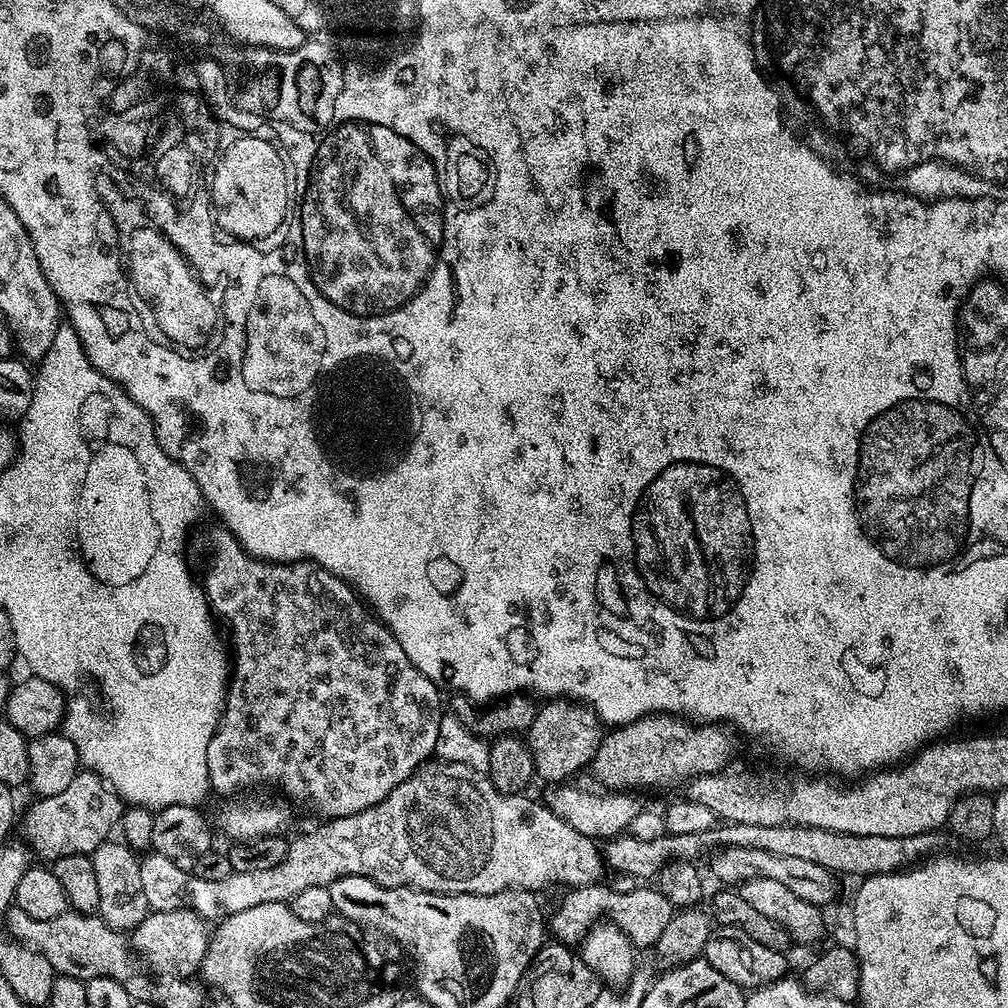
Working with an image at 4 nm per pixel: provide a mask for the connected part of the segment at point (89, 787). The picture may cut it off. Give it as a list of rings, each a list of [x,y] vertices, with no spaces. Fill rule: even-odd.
[[[91,770],[81,771],[80,775],[74,778],[74,782],[70,782],[70,786],[62,790],[62,794],[45,796],[35,802],[37,804],[29,810],[28,821],[25,822],[24,828],[28,831],[27,841],[30,843],[31,851],[37,857],[40,855],[44,859],[41,861],[44,862],[51,862],[63,856],[86,856],[95,852],[98,846],[109,843],[111,836],[108,835],[112,831],[117,831],[126,809],[124,801],[117,796],[108,781]]]

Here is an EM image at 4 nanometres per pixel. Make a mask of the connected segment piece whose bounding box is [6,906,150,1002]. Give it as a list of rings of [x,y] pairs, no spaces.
[[[12,906],[6,913],[6,919],[7,935],[43,953],[59,975],[76,976],[85,982],[94,978],[110,978],[123,984],[137,1001],[149,999],[150,985],[142,973],[136,972],[136,960],[132,957],[129,937],[127,940],[123,931],[111,928],[99,914],[69,910],[58,918],[39,920],[30,918],[26,910]]]

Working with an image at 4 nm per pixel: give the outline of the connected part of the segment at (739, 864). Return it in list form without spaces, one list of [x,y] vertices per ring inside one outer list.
[[[746,846],[715,849],[707,857],[707,860],[713,878],[721,880],[724,883],[721,885],[724,886],[731,885],[728,883],[731,882],[732,876],[737,876],[737,881],[740,882],[761,876],[770,878],[771,881],[777,881],[780,885],[785,885],[791,893],[798,895],[799,898],[819,906],[826,906],[836,896],[837,877],[830,870],[818,866],[818,862],[806,862],[803,858],[789,858],[787,854],[770,854],[766,850],[747,848]]]

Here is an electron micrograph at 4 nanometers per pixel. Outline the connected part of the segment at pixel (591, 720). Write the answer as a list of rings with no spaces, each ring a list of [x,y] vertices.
[[[552,698],[536,713],[536,720],[529,726],[526,743],[533,758],[535,775],[552,782],[564,782],[575,772],[591,765],[602,743],[602,725],[591,708],[567,698]]]

